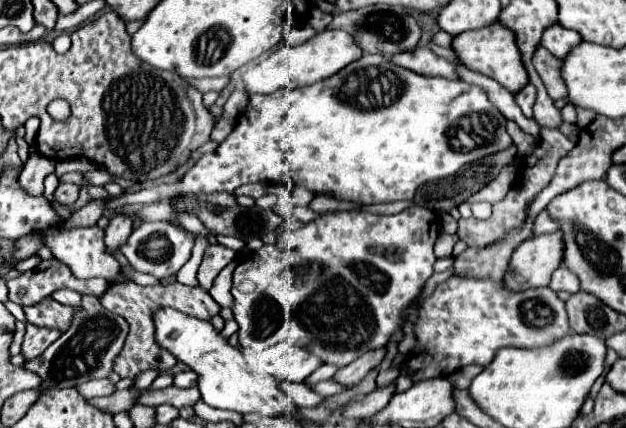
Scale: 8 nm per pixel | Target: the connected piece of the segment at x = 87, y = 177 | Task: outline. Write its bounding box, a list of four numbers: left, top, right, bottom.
[83,170,111,186]

